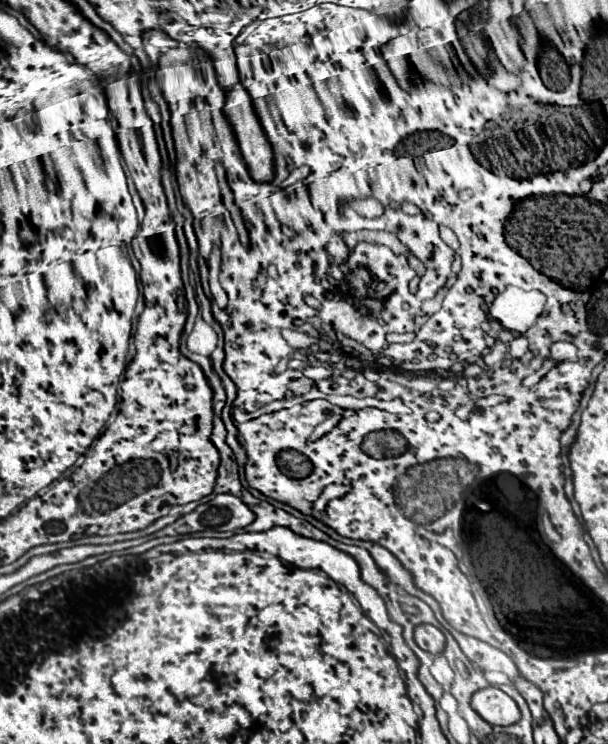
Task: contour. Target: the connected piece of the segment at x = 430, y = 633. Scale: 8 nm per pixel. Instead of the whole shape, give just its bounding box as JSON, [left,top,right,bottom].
[414,624,446,654]

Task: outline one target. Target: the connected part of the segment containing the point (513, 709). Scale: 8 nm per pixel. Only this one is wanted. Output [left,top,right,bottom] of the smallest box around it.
[472,686,520,726]

